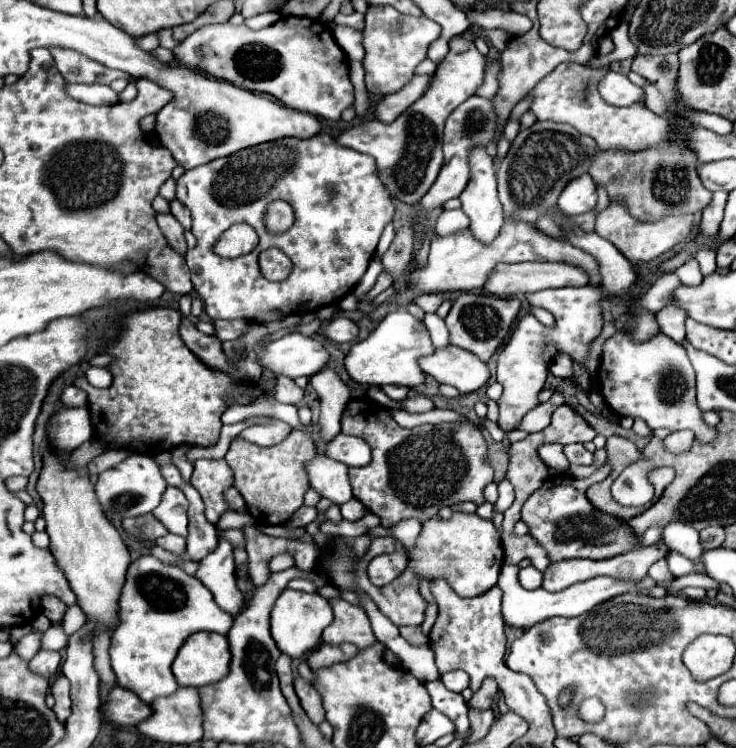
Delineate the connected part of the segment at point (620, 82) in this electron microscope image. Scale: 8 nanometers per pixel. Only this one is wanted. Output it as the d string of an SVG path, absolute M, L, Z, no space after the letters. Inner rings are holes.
M609 71L599 85L599 93L603 93L603 99L611 105L619 105L619 107L629 107L635 105L635 101L643 101L645 93L641 87L633 85L625 75Z

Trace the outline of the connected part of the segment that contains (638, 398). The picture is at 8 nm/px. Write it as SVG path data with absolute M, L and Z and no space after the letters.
M617 331L613 337L609 337L603 345L597 383L599 383L599 391L605 399L605 403L617 415L643 417L651 429L659 429L659 427L665 427L671 431L693 429L695 437L703 443L715 439L715 427L707 427L703 423L701 409L697 409L697 405L695 405L695 373L687 359L687 353L685 353L685 349L679 347L679 343L675 343L673 339L669 339L663 333L645 343L633 343L625 331Z

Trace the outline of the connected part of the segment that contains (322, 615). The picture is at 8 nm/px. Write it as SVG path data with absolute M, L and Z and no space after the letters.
M285 589L277 597L275 607L271 611L271 637L281 653L287 653L289 657L301 657L317 645L323 629L331 621L333 621L333 611L325 597L321 597L319 593L301 593Z

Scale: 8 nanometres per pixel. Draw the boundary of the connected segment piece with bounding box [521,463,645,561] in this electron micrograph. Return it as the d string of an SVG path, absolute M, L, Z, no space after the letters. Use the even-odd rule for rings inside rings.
M603 463L597 467L597 471L585 479L575 479L569 475L551 475L523 505L523 521L529 525L529 535L533 535L549 553L551 561L563 561L573 559L575 555L581 555L581 559L611 559L621 553L629 553L635 549L643 549L643 537L637 535L631 525L625 519L613 517L609 513L603 513L591 505L591 501L585 497L585 491L589 485L603 481L611 473L609 463Z

